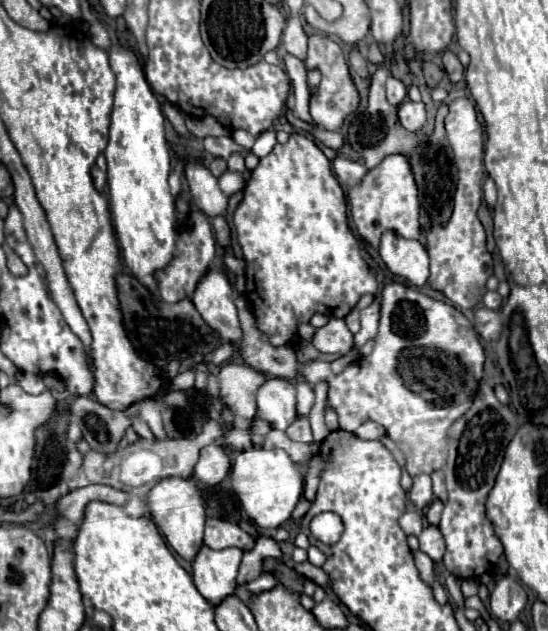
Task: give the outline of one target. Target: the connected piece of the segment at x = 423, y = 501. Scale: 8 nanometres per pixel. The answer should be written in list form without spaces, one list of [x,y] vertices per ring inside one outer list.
[[[426,474],[416,476],[414,478],[414,486],[412,486],[412,490],[408,494],[410,494],[410,500],[414,502],[414,506],[418,510],[424,510],[428,504],[432,504],[434,494],[432,494],[432,480],[430,480],[430,476],[426,476]]]

